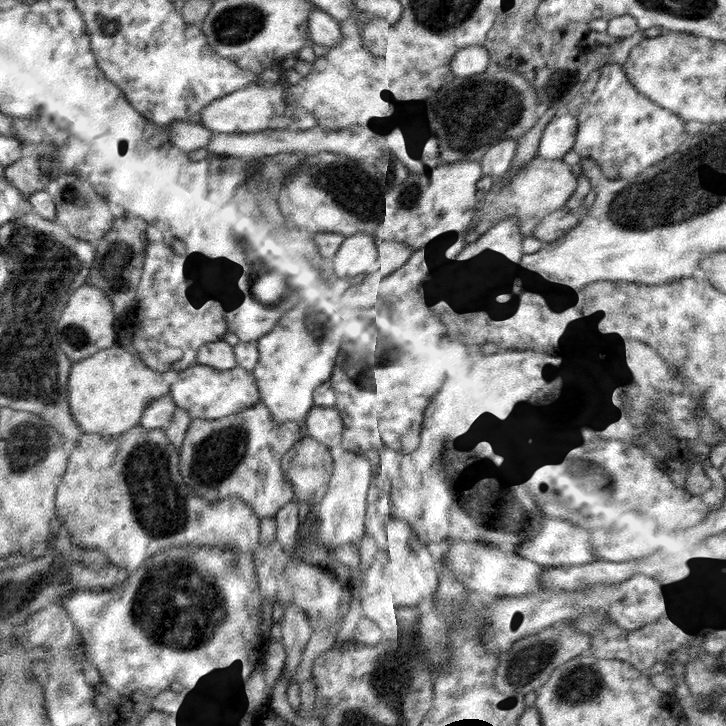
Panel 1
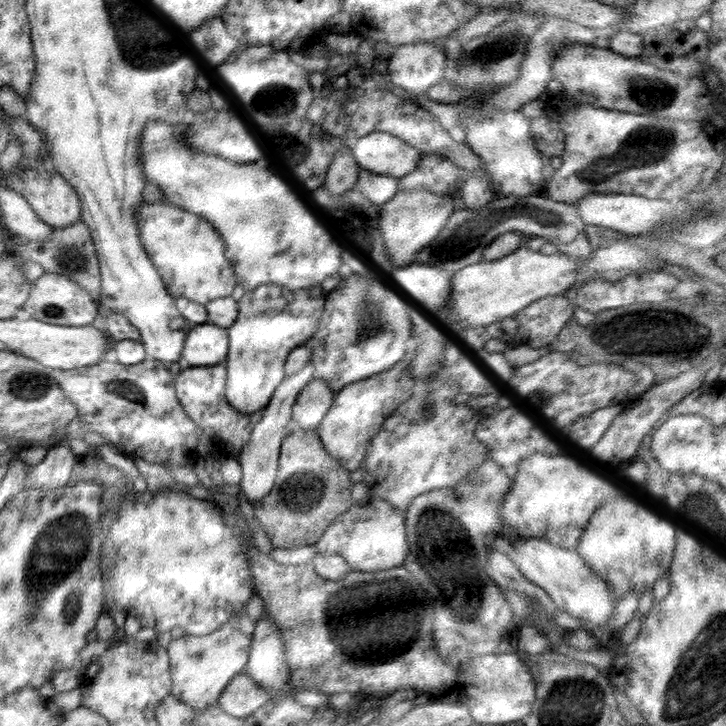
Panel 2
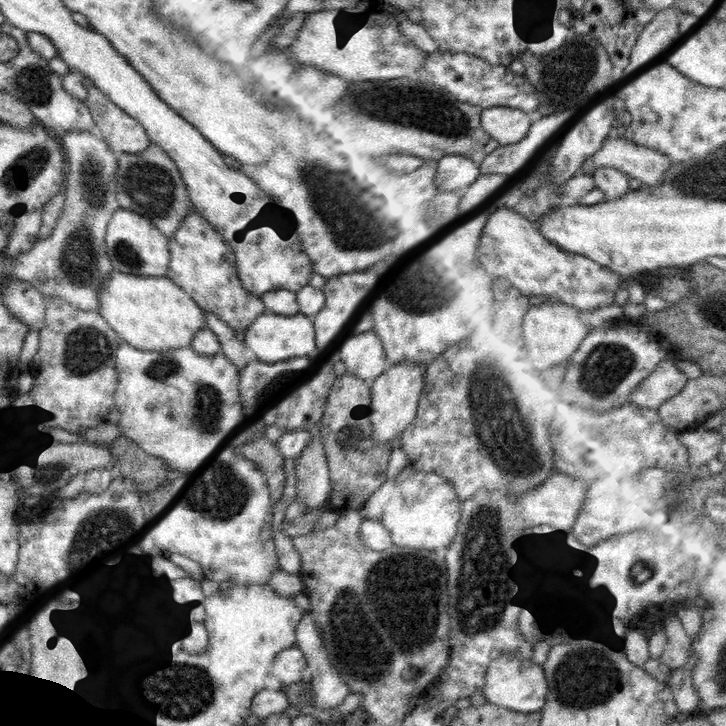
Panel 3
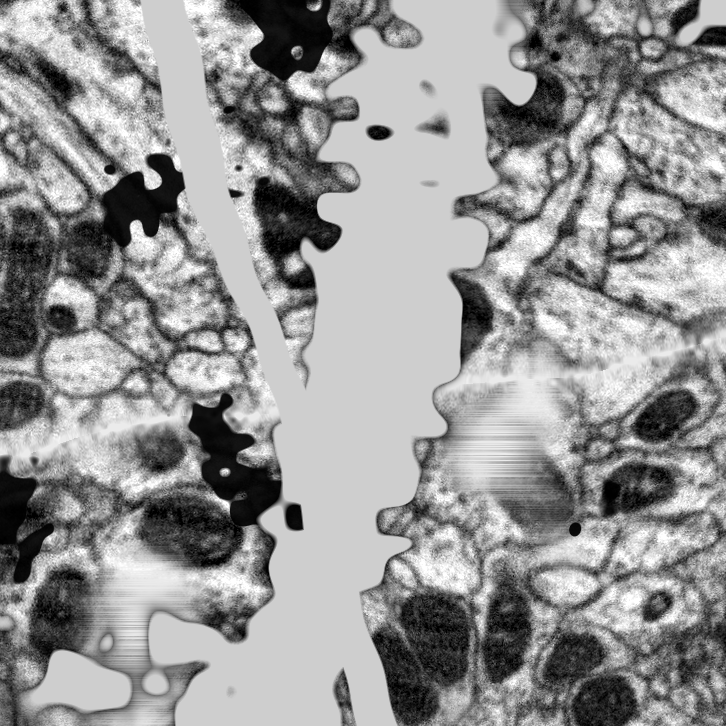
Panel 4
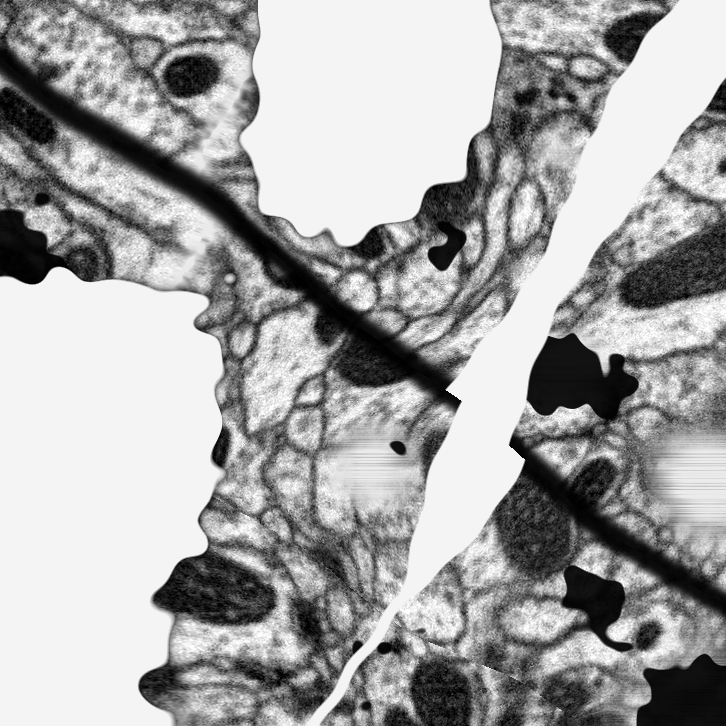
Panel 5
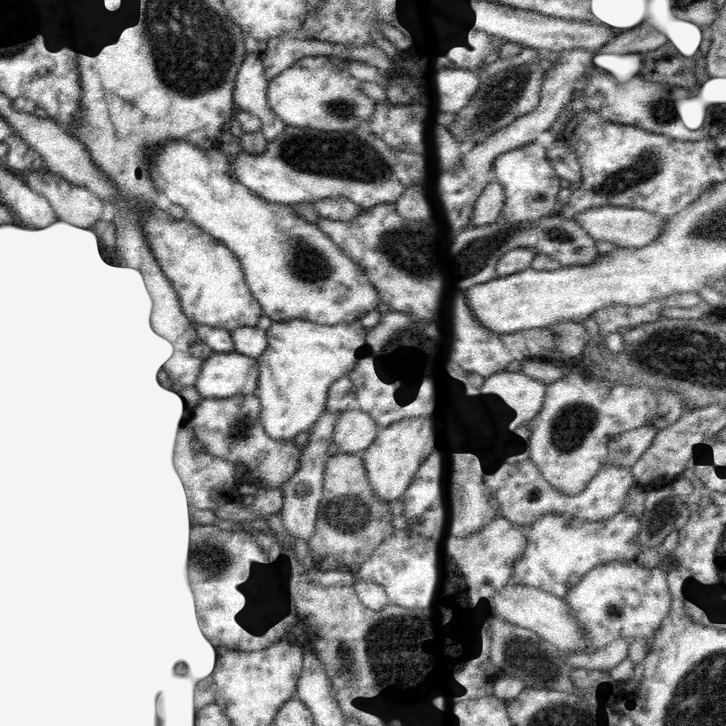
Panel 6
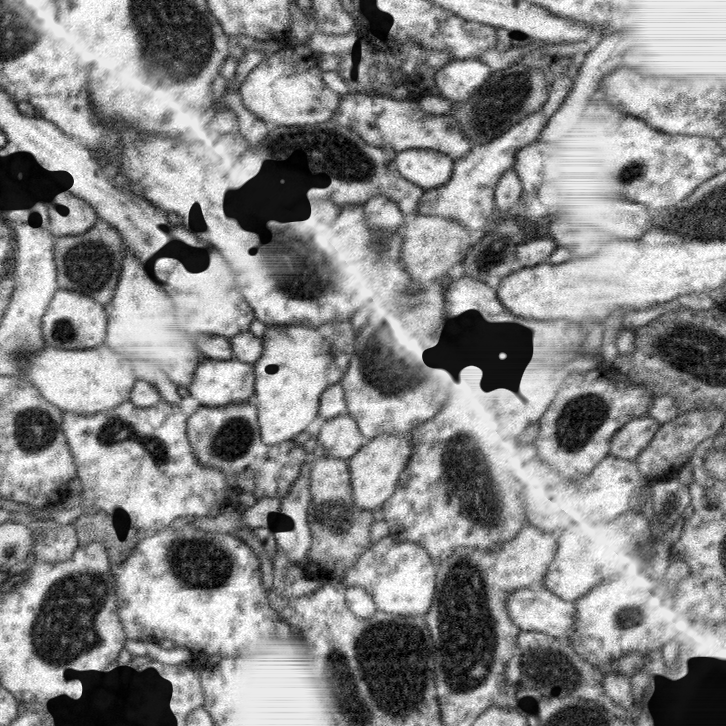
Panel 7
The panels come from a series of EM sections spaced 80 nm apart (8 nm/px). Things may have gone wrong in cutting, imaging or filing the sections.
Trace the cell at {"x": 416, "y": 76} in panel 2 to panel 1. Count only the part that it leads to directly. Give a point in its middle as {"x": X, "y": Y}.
{"x": 465, "y": 62}

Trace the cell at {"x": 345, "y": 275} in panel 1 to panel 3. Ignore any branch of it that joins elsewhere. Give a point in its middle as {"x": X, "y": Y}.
{"x": 454, "y": 173}

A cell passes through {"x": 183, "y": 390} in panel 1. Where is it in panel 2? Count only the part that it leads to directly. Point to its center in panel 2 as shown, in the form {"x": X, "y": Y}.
{"x": 205, "y": 344}

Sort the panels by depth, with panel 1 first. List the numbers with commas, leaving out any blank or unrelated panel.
1, 5, 4, 3, 7, 6, 2

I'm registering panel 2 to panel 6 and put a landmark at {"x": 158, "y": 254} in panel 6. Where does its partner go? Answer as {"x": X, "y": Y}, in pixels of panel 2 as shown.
{"x": 137, "y": 240}

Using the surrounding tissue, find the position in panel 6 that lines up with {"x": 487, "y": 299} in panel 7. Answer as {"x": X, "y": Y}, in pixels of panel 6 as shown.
{"x": 465, "y": 306}

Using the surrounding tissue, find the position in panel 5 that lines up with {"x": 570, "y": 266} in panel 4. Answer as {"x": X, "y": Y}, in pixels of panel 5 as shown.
{"x": 456, "y": 344}

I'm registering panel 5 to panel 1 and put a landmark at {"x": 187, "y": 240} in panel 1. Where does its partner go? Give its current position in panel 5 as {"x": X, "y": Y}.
{"x": 173, "y": 230}

